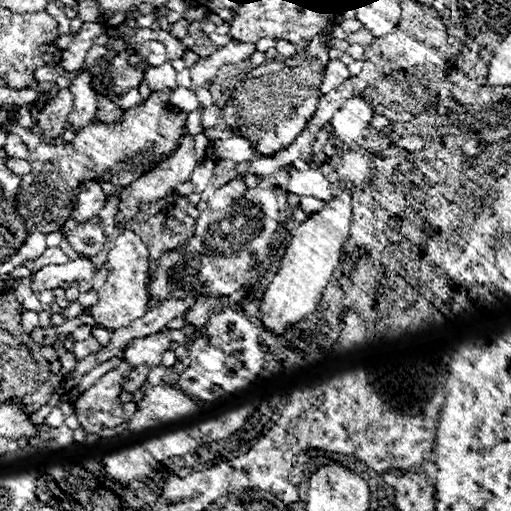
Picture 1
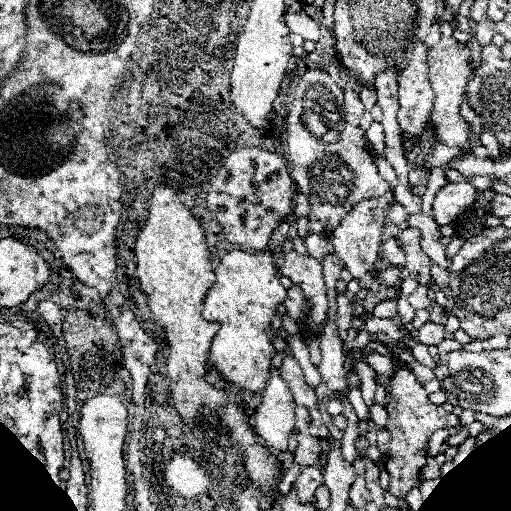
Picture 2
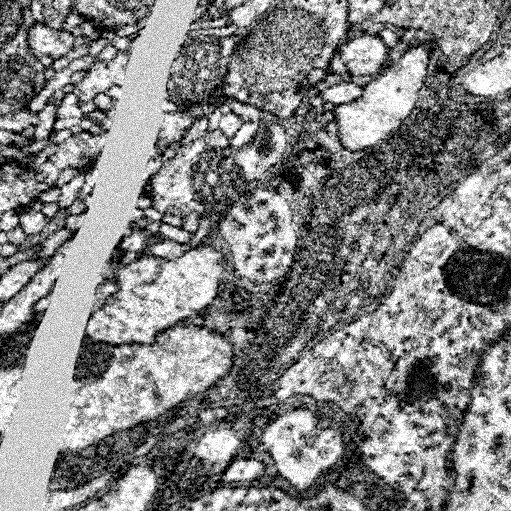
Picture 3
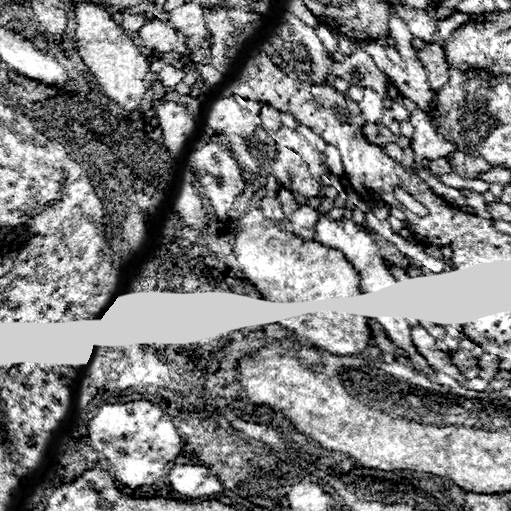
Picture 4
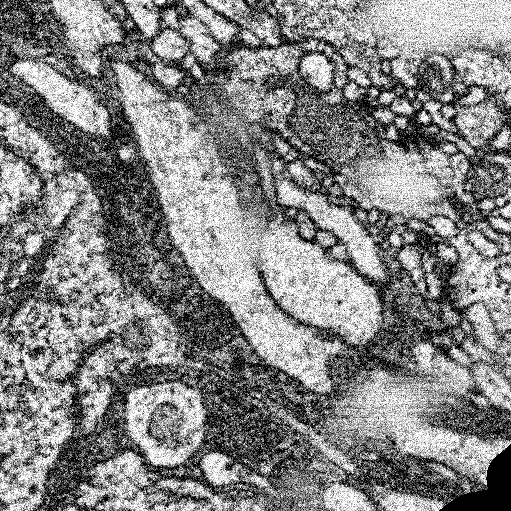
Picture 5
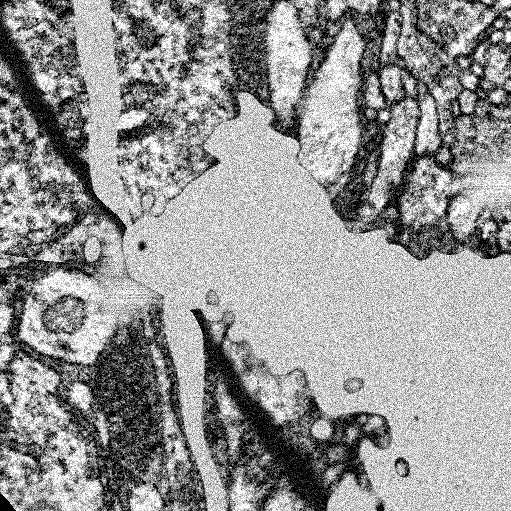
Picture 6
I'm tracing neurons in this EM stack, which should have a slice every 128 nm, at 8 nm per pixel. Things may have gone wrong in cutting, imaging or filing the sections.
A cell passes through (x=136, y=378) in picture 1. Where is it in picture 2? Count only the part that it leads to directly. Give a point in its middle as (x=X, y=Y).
(x=293, y=303)

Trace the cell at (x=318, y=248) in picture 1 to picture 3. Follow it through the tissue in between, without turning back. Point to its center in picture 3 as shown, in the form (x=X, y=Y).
(x=385, y=103)

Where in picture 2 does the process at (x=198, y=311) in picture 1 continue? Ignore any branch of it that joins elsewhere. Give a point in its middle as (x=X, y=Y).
(x=300, y=209)

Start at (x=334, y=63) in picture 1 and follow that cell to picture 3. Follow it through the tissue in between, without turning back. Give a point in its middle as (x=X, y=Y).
(x=361, y=8)

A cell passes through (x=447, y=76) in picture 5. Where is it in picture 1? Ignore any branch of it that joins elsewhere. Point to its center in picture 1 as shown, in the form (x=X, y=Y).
(x=92, y=197)

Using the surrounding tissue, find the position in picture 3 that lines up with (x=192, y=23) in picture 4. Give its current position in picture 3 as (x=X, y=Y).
(x=345, y=18)

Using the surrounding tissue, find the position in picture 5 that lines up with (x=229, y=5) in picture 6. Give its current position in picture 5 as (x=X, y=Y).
(x=13, y=100)

